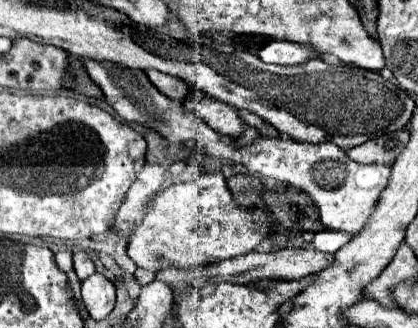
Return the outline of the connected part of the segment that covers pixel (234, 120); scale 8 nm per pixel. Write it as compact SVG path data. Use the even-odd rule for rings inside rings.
M202 99L202 101L198 101L196 113L208 123L210 129L214 129L220 135L238 137L246 129L246 125L242 123L242 119L236 113L236 107L230 107L222 101Z

